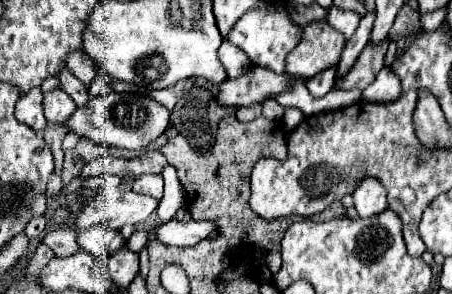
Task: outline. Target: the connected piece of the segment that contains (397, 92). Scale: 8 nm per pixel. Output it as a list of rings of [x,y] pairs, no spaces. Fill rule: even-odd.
[[[383,68],[375,82],[363,90],[363,98],[371,102],[393,102],[401,96],[401,82],[393,76],[391,68]]]

